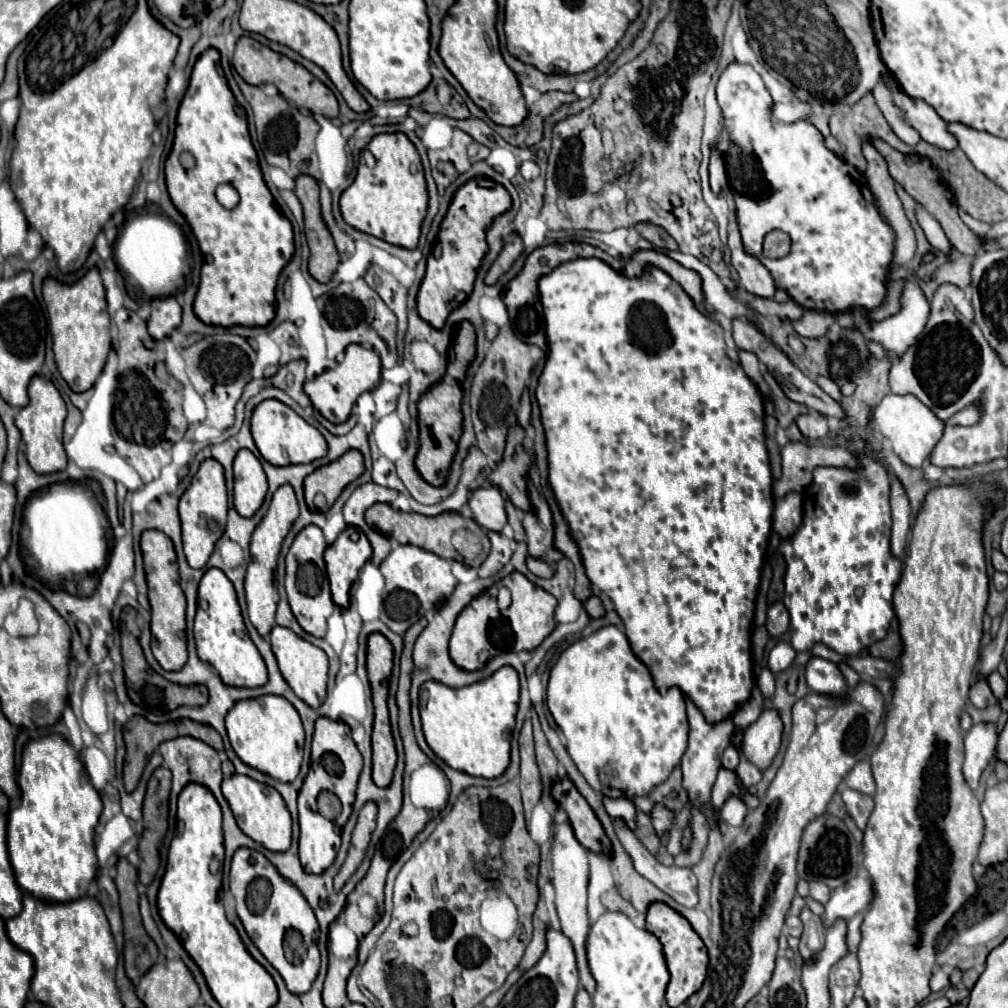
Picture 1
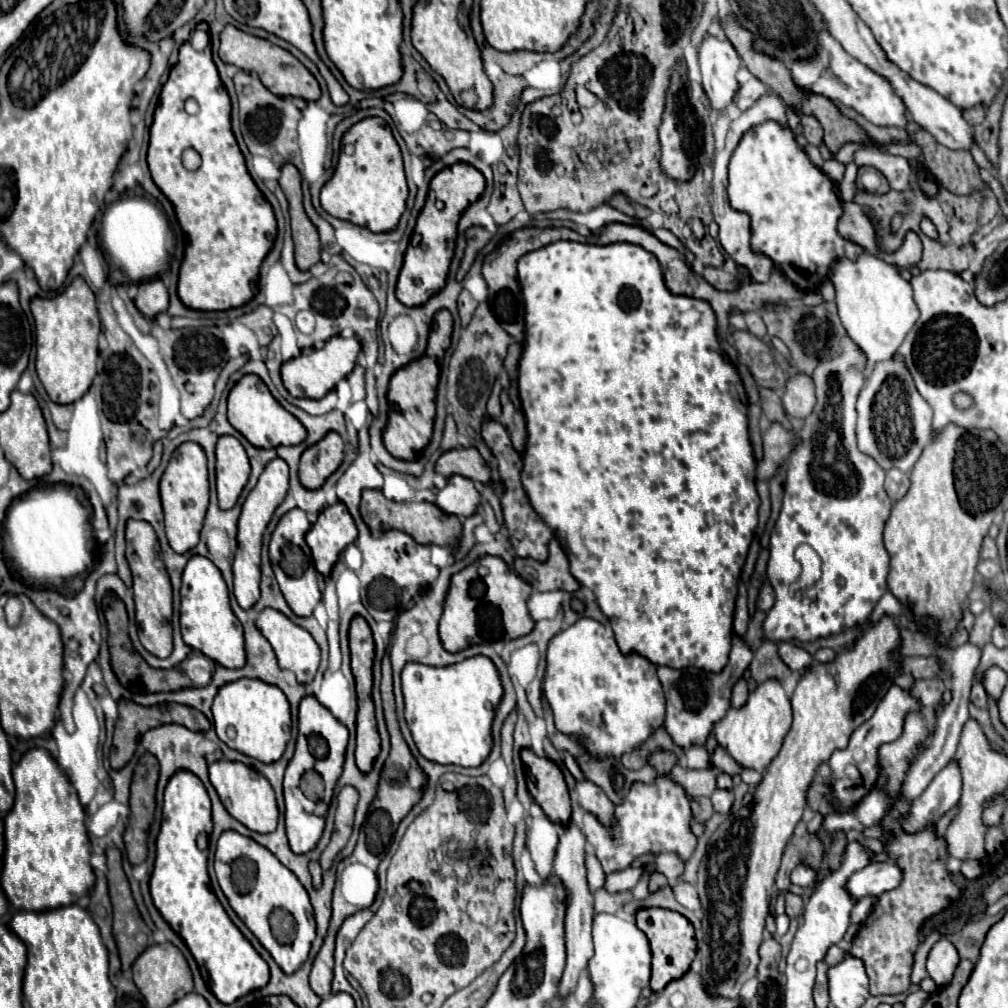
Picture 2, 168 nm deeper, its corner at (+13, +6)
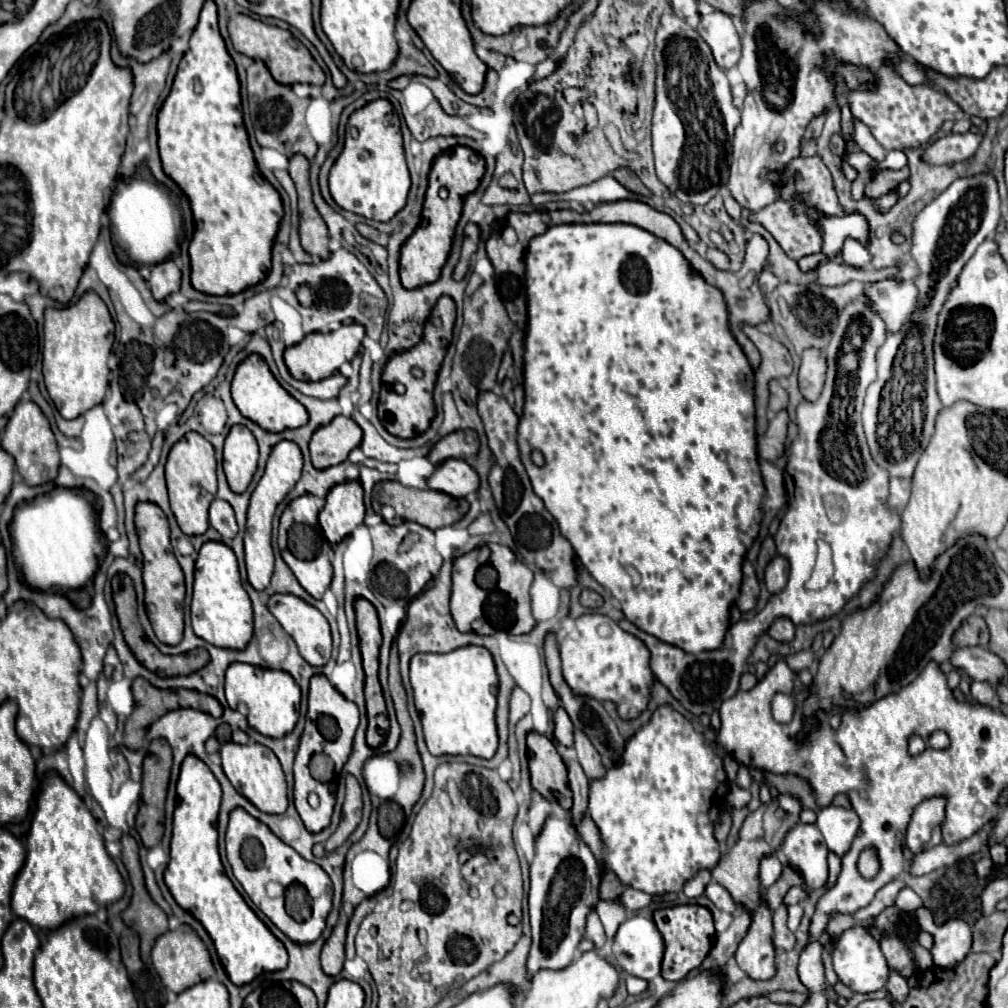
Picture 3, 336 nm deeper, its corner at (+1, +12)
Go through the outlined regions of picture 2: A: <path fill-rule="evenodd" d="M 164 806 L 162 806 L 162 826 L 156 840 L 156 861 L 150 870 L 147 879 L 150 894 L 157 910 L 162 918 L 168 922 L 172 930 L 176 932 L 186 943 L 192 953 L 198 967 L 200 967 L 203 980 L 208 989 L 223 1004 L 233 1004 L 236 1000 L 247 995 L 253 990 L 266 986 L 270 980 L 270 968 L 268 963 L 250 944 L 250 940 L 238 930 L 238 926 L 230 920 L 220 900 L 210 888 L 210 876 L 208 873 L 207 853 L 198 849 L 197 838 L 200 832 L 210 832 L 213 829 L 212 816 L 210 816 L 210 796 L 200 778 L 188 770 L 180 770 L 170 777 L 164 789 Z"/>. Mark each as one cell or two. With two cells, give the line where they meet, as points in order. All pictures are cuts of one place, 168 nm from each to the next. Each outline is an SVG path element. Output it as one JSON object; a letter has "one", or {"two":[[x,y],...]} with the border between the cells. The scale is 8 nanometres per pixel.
{"A":"one"}

